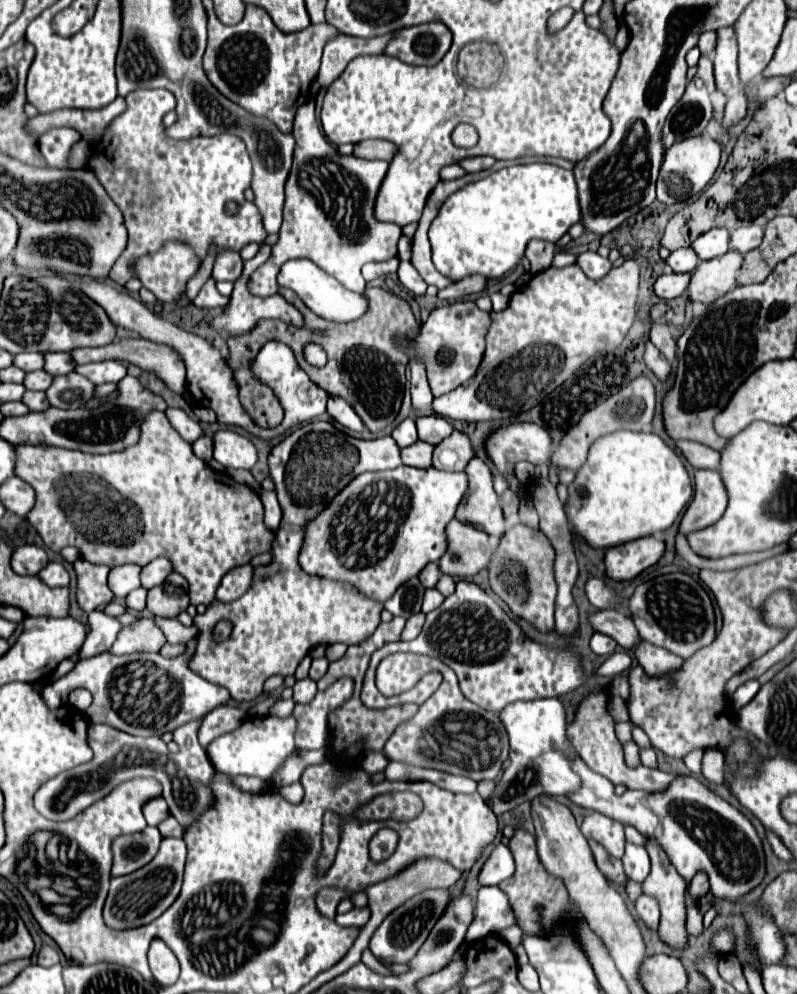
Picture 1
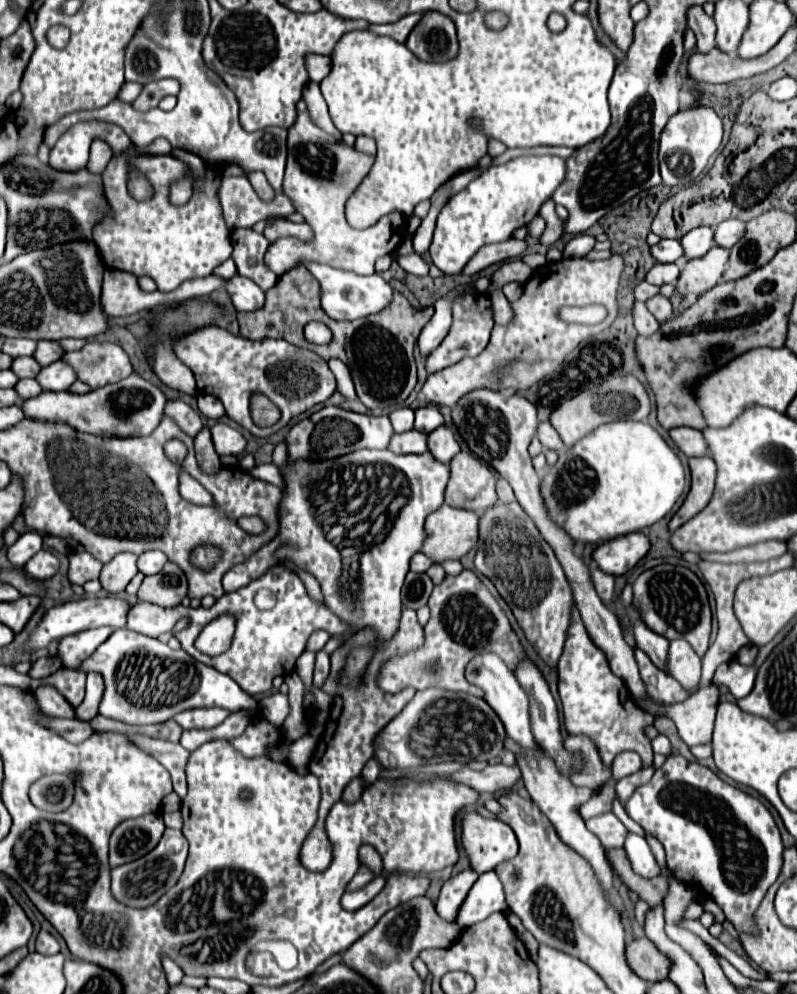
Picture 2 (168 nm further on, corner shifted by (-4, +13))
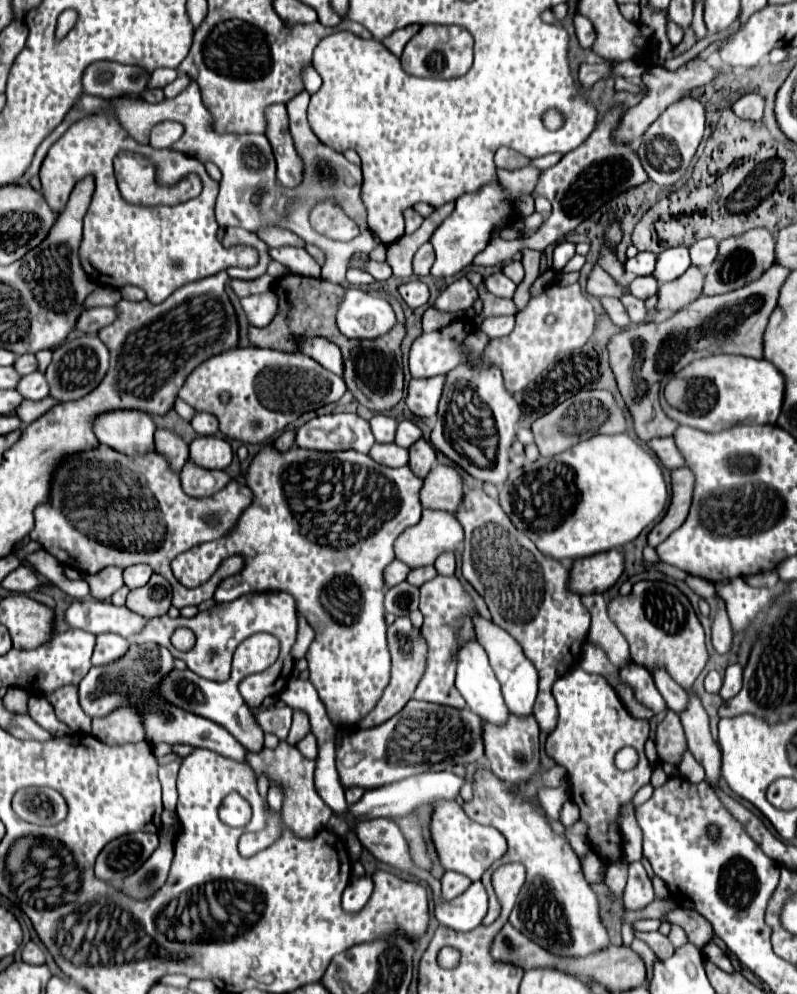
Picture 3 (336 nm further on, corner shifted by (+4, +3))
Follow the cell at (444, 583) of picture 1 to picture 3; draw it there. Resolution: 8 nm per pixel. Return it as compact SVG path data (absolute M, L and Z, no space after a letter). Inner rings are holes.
M452 551L440 553L438 559L434 561L434 567L436 567L436 571L440 575L454 575L454 569L456 569L456 565L454 565L454 553Z

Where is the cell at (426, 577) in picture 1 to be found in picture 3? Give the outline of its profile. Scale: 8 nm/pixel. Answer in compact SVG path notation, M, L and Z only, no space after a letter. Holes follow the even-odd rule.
M392 561L392 563L384 569L384 585L386 585L386 587L394 587L396 583L402 583L402 581L406 579L408 571L410 571L408 565L404 565L404 563L400 563L400 561Z

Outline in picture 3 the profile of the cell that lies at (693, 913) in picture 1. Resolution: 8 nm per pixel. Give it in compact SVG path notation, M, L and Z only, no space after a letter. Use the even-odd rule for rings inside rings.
M708 943L708 945L704 947L704 951L702 951L702 953L704 953L704 957L706 957L706 959L710 959L714 965L722 967L724 971L728 971L728 973L730 973L730 971L734 971L734 969L732 969L730 959L726 957L726 953L724 953L716 943Z

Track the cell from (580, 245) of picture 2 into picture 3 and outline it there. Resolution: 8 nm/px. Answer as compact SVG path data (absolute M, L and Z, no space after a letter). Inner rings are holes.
M562 241L556 245L554 249L554 271L560 273L558 269L562 269L572 257L574 257L574 243L568 243L568 241Z

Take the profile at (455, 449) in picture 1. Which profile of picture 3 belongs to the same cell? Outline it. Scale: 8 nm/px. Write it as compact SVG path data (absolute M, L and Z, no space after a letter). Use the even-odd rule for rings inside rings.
M418 439L414 445L410 445L410 459L408 459L408 467L412 469L412 473L416 473L418 477L426 477L426 473L432 469L432 465L436 463L436 449L424 441Z

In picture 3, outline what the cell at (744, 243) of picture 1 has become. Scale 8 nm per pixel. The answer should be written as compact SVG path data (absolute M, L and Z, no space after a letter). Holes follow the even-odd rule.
M700 239L690 247L690 261L694 267L708 267L714 257L718 255L718 241L714 239Z

